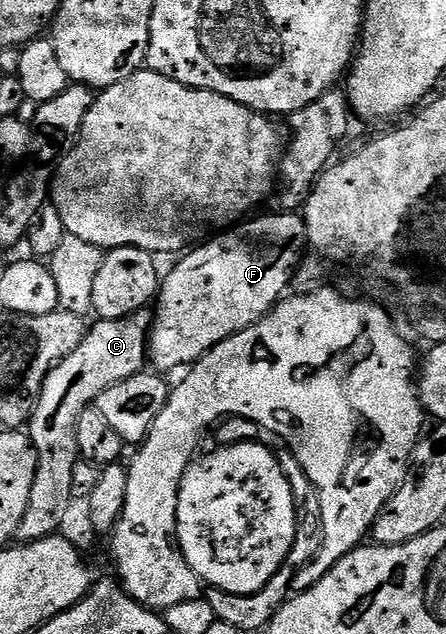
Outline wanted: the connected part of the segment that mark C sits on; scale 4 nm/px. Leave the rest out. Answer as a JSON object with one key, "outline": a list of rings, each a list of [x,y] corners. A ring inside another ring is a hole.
{"outline":[[[138,311],[116,320],[96,319],[95,324],[90,325],[81,346],[77,346],[77,350],[73,350],[69,358],[61,361],[43,384],[39,402],[29,425],[31,444],[35,447],[39,465],[33,478],[33,494],[29,494],[29,506],[25,510],[25,518],[21,518],[21,526],[17,533],[20,541],[43,540],[46,536],[56,535],[62,529],[59,527],[66,522],[67,515],[71,512],[71,504],[73,505],[73,466],[81,459],[77,446],[77,422],[81,414],[85,414],[85,410],[94,405],[96,398],[106,388],[125,382],[148,367],[149,333],[153,324],[148,317],[146,320],[143,316],[144,313]]]}

